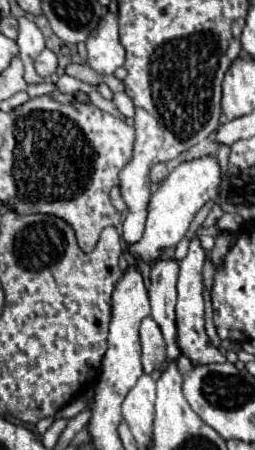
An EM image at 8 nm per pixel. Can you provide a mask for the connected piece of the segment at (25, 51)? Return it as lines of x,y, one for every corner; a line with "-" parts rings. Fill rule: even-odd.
26,17
18,19
18,47
20,47
20,59
24,63
24,79
26,83
40,83
40,75
36,75
34,69
34,57
40,55
40,51
44,51
44,37
40,33
40,29
36,27
36,23
32,23

